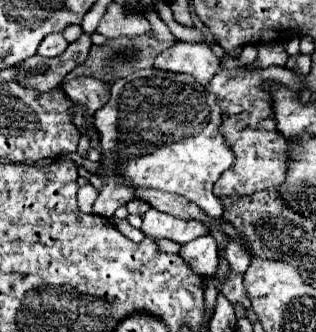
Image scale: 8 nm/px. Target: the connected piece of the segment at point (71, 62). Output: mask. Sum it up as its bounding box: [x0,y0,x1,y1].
[19,34,91,92]

